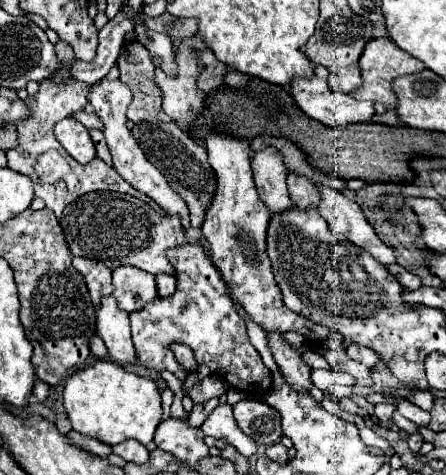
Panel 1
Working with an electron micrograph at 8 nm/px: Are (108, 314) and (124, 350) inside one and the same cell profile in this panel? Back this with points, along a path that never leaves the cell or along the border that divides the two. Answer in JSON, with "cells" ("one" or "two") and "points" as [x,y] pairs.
{"cells":"one","points":[[118,333]]}

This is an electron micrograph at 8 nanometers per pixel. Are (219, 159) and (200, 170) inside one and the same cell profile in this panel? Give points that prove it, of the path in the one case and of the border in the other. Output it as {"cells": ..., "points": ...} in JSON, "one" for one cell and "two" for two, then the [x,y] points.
{"cells":"two","points":[[201,229],[204,220],[207,218],[208,210],[212,207],[217,190],[216,173],[208,162],[208,151],[204,144]]}

